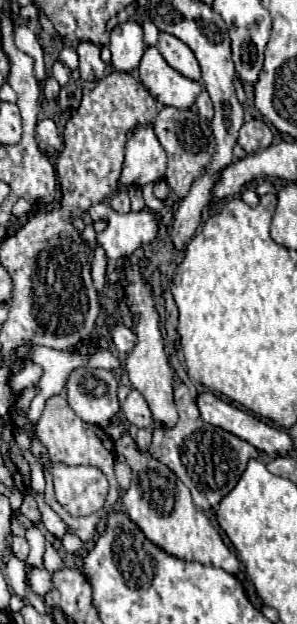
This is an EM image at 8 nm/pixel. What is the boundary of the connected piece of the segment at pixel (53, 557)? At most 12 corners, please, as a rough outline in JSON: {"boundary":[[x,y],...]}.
{"boundary":[[47,543],[43,561],[49,573],[65,567],[59,553]]}

